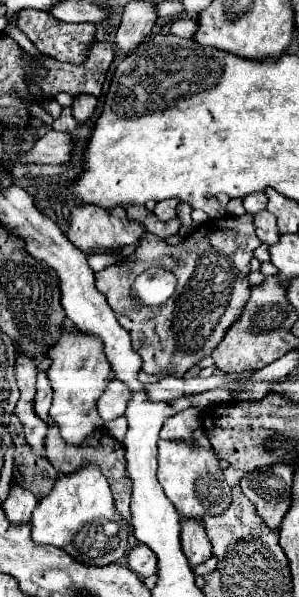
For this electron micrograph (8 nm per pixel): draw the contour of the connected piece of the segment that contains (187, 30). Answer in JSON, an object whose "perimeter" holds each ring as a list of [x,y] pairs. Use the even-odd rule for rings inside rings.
{"perimeter":[[[179,19],[171,25],[171,35],[179,35],[179,37],[193,37],[193,33],[197,31],[197,21],[193,19]]]}

